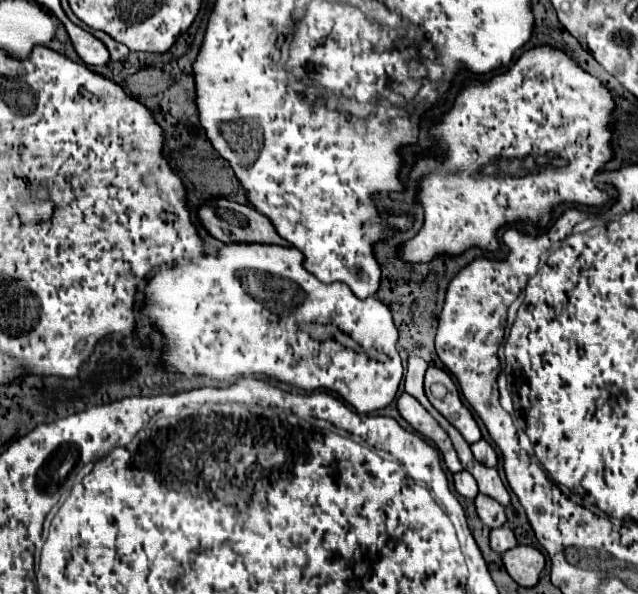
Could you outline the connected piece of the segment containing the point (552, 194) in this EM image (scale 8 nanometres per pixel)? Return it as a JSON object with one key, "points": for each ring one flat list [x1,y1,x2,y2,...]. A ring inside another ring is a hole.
{"points":[[534,47,526,51,506,73,486,83,468,83,450,113,430,131,436,145,446,151,444,161,420,159,412,177,422,177,418,201,424,205,424,227,400,247,404,261,432,261,440,253,458,255,470,247,496,251,498,227,508,221,532,221,546,227,552,207,560,203,582,203,590,207,604,205,610,195,600,189,594,175,612,159,610,123,614,101,608,89,592,75,584,73,574,59,552,47]]}

